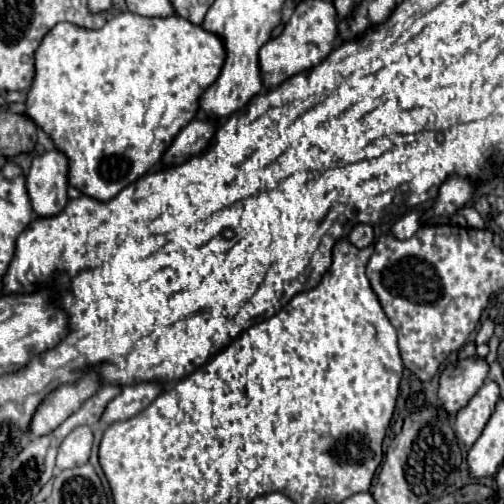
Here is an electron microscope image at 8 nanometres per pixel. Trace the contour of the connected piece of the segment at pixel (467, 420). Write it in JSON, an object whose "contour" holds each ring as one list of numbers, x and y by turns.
{"contour":[[487,380,477,394,463,406,455,416,455,434,459,442,465,446,473,446,479,434,483,432,483,426,487,424,487,418,495,410,495,402,499,398,499,386,491,380]]}

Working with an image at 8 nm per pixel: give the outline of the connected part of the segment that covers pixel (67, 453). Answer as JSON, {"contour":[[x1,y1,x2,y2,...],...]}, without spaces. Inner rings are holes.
{"contour":[[77,426,61,442,59,454,57,454,57,466,61,470,67,470,67,468,75,468,75,466,85,464,89,460,91,444,93,444,91,428,89,426]]}

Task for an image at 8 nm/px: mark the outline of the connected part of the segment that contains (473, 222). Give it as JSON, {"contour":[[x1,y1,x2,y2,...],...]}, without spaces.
{"contour":[[464,206,457,213,465,217,468,227,475,229,483,229,486,227,484,219,472,206]]}

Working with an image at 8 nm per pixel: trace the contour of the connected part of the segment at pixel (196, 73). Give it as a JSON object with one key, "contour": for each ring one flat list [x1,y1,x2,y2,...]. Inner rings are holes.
{"contour":[[121,12,99,30,83,30,83,28,75,28,69,22,61,22,43,38,41,46,35,52,35,78,33,78,31,90,27,94,27,116,33,122,37,122,53,138,55,146,69,158,71,186,75,186,77,190,81,190,83,194,87,194,91,198,105,202,105,200,111,200,115,194,119,194,119,190,123,190,131,182,139,180,141,176,145,176,149,170,153,170,159,164,163,152,171,146,171,142,179,134,179,130,183,126,187,126,199,112,199,100,201,100,203,92,217,80,217,76,223,68,223,62,225,62,223,40,217,34,203,30,203,26,191,24,189,20,185,20,177,14,171,14,167,18,143,18,133,12]]}

